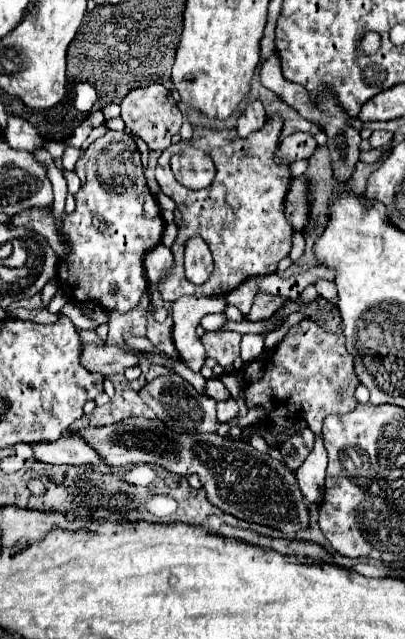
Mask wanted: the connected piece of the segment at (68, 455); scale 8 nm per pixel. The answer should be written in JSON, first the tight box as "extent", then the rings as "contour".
{"extent":[33,433,105,465],"contour":[[[65,433],[61,439],[53,443],[37,443],[33,445],[33,451],[35,451],[35,459],[43,463],[63,463],[63,465],[83,465],[83,463],[101,465],[105,463],[75,433]]]}

